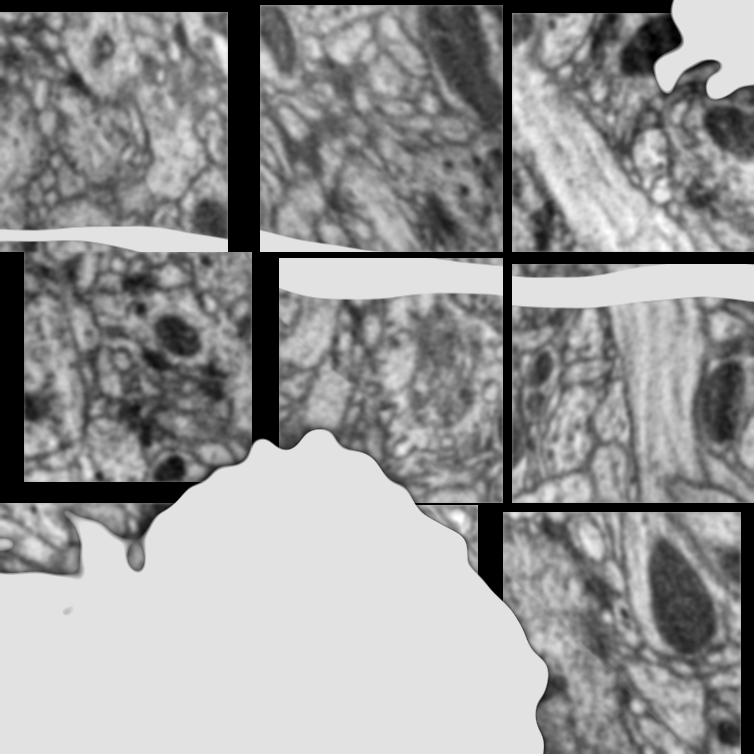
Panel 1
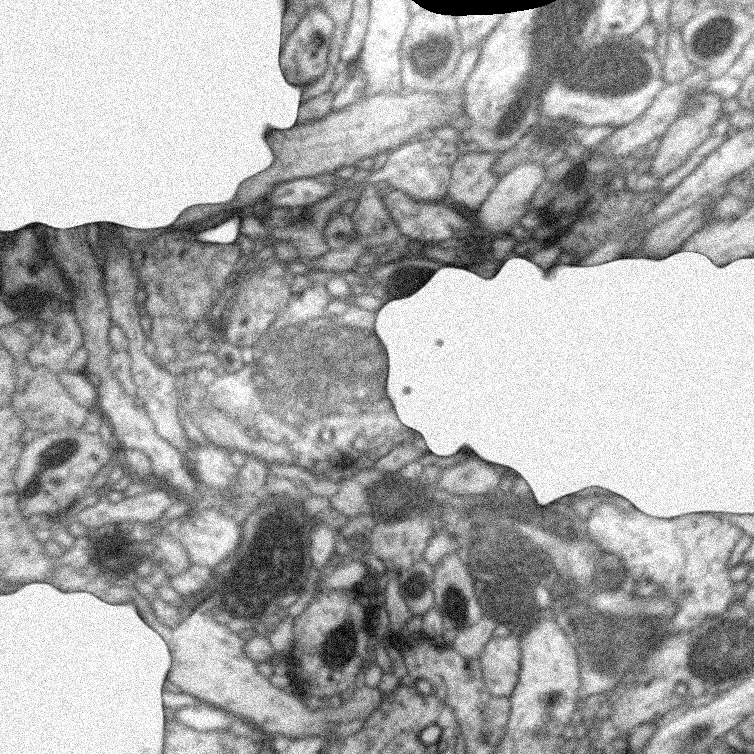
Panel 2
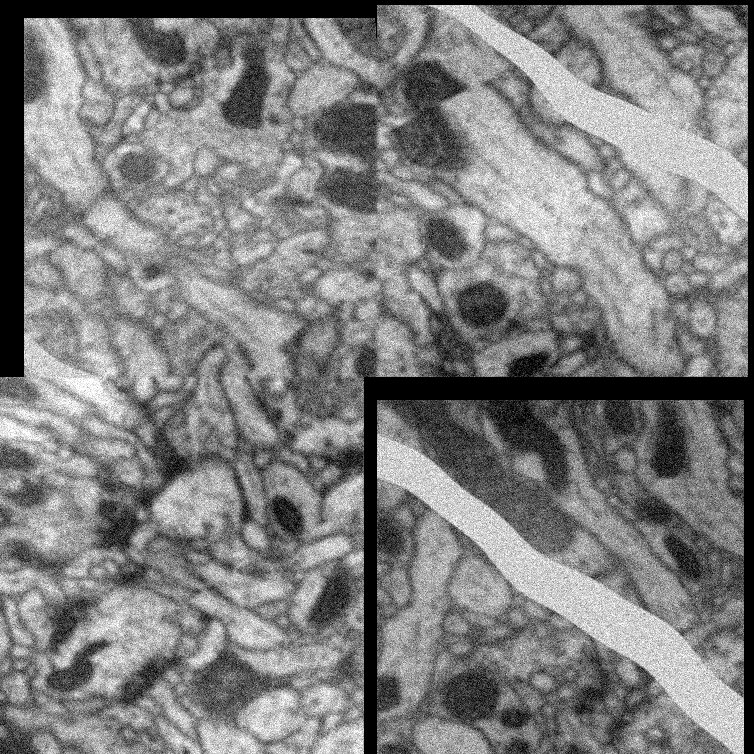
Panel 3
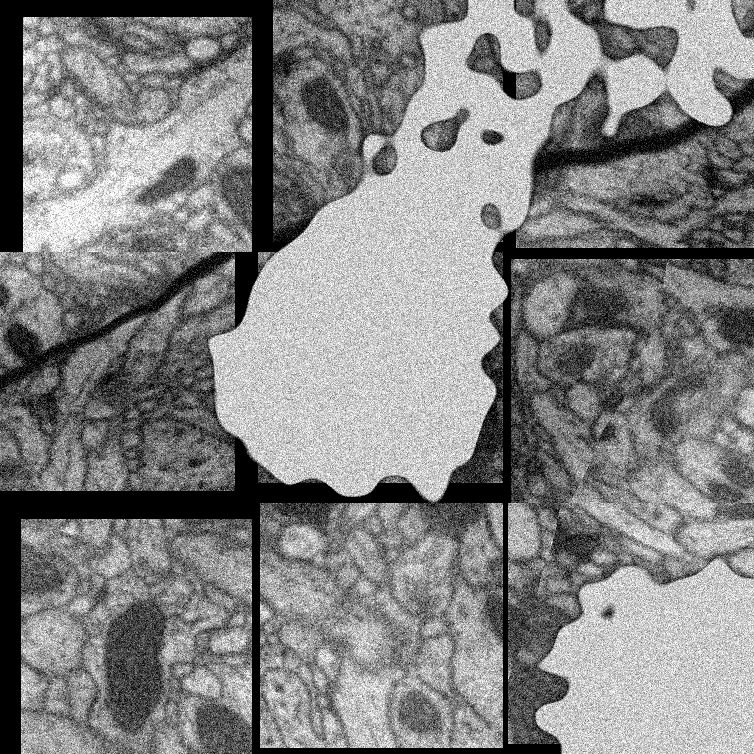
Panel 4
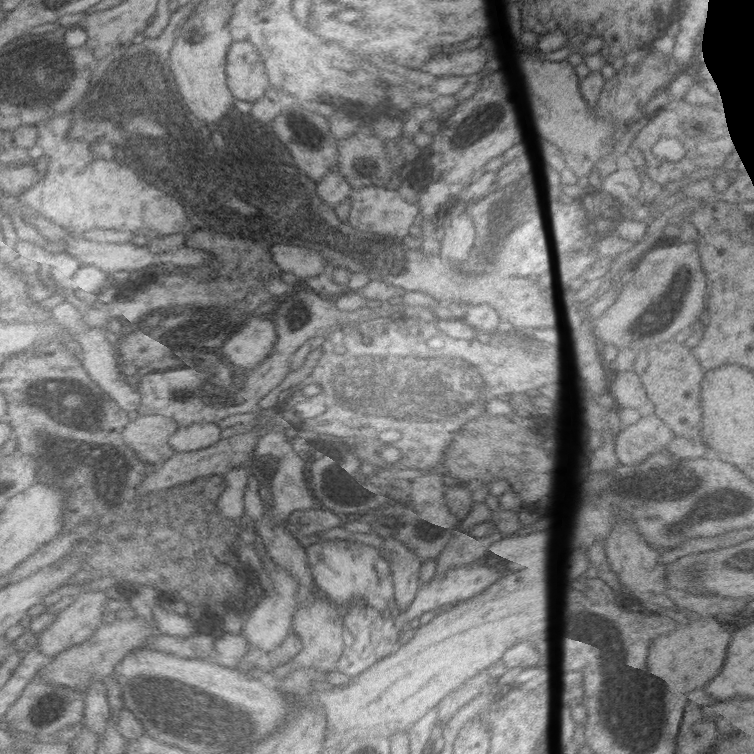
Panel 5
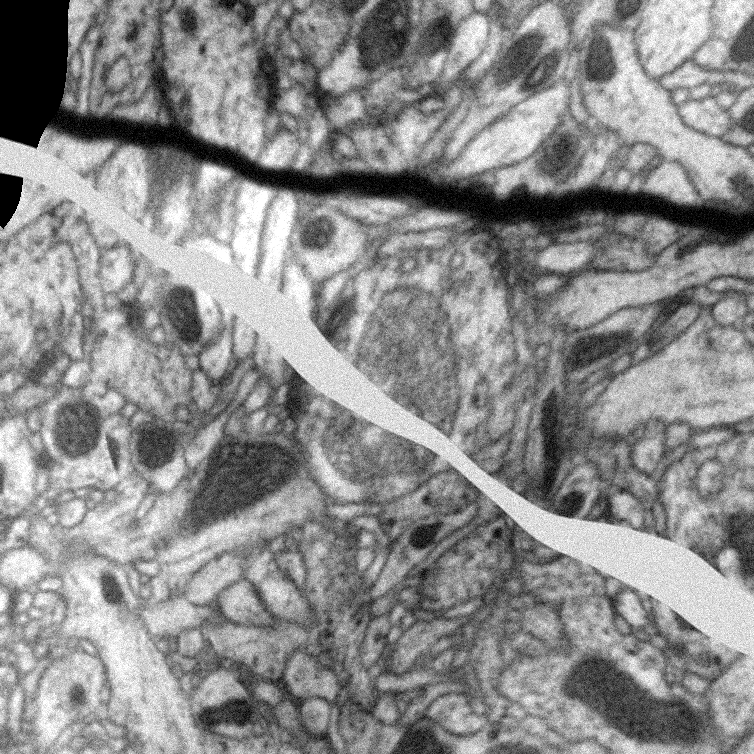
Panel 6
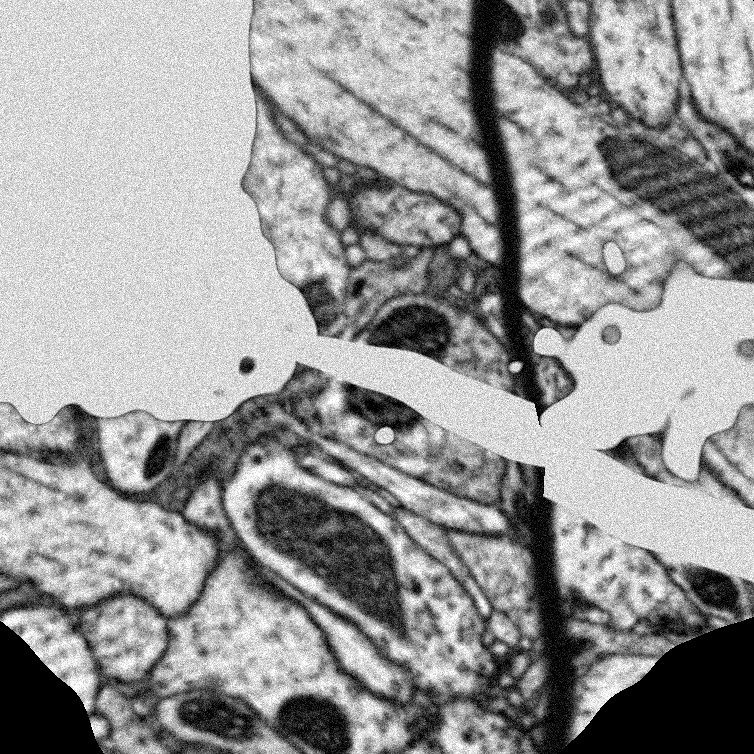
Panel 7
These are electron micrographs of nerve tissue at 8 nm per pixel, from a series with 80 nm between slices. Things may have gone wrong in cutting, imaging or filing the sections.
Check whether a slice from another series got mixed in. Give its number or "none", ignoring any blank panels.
7

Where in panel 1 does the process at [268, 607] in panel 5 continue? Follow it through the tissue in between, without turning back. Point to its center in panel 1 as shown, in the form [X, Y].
[594, 544]

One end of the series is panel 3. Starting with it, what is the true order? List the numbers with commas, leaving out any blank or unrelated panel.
3, 6, 4, 2, 5, 1

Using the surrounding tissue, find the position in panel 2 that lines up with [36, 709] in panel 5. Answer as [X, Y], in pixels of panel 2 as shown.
[730, 31]

